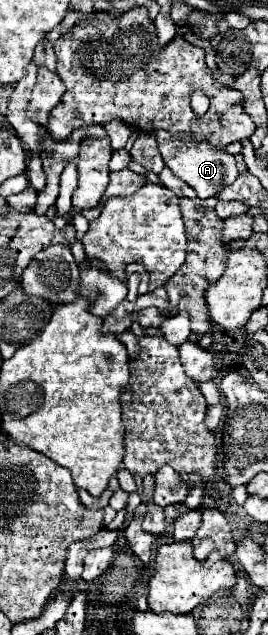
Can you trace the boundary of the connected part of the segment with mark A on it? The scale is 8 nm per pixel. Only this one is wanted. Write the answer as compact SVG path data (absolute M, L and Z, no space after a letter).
M157 131L155 133L159 143L159 153L165 161L165 165L181 179L185 179L187 185L191 185L201 199L215 197L223 187L231 185L237 179L237 167L235 167L235 155L229 155L225 149L213 147L207 139L195 139L187 133L171 135L169 131Z

